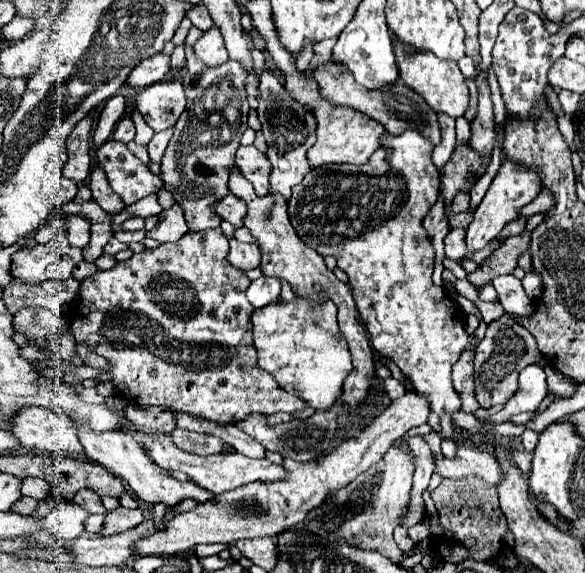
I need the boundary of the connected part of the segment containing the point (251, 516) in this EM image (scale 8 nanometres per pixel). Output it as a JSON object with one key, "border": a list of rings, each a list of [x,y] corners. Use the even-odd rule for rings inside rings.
{"border":[[[406,392],[402,398],[394,400],[380,416],[366,424],[358,434],[346,438],[322,460],[312,462],[294,462],[284,460],[286,478],[274,482],[254,482],[230,490],[228,494],[218,494],[214,500],[198,504],[190,512],[176,514],[164,524],[164,530],[158,530],[134,544],[136,556],[178,556],[190,552],[198,544],[210,542],[236,542],[240,538],[260,538],[260,536],[278,536],[284,530],[300,524],[306,514],[320,506],[330,494],[350,484],[358,474],[366,472],[376,464],[390,448],[390,444],[402,438],[410,428],[416,428],[428,420],[430,404],[418,392]]]}

